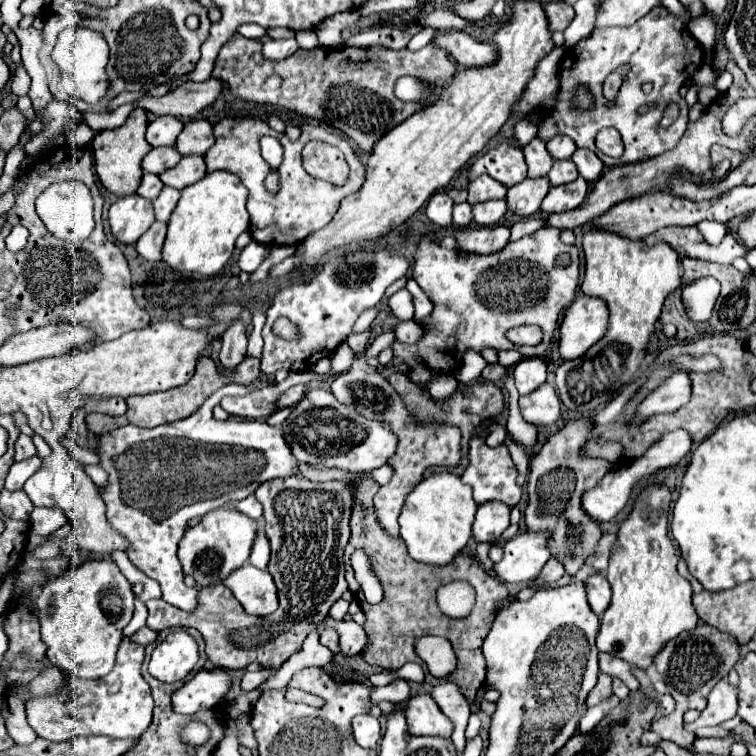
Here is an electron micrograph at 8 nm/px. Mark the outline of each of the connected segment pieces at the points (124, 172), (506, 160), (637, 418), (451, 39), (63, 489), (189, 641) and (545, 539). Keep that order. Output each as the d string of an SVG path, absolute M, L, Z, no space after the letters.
M133 110L125 124L113 130L101 130L95 134L93 138L93 154L95 154L95 170L97 176L101 180L101 184L117 194L133 194L137 192L139 184L141 184L141 176L143 176L143 168L141 168L141 160L143 156L151 150L151 146L145 140L145 130L147 130L147 114L145 110Z
M493 146L477 156L469 168L469 180L475 180L481 174L497 178L505 188L511 188L527 178L527 164L521 148L517 146Z
M685 372L671 374L665 382L661 382L653 392L649 392L643 402L637 406L635 416L631 418L633 426L643 424L653 414L677 412L691 398L691 378Z
M445 32L433 38L433 46L445 50L461 68L487 66L495 62L497 50L493 44L481 44L465 32Z
M49 462L25 482L23 490L29 494L35 507L57 506L63 510L63 504L75 496L71 466Z
M185 630L171 632L151 654L149 674L161 682L183 680L199 660L199 648L191 634Z
M525 526L521 532L503 544L505 556L495 564L495 574L501 582L529 584L533 582L545 562L551 558L549 542L553 532L529 532Z

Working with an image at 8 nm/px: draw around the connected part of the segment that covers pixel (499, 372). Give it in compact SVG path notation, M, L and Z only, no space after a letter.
M487 364L487 368L483 370L483 380L501 382L503 380L503 366L501 364Z

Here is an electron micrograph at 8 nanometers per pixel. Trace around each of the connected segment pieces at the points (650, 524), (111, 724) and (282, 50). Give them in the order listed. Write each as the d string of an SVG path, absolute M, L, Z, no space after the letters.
M653 482L639 492L633 510L617 532L607 568L613 598L601 616L597 648L599 652L619 656L621 660L643 670L651 666L653 656L665 646L667 640L683 630L695 628L699 620L691 604L691 584L679 576L679 556L671 538L667 536L669 504L671 490L661 482Z
M123 638L117 650L115 668L97 680L67 680L61 692L27 702L29 726L49 742L65 742L73 736L109 736L137 740L151 724L151 692L141 674L145 648Z
M267 38L263 42L263 56L269 60L283 60L283 58L289 58L297 48L299 46L297 46L295 38L289 38L289 40Z

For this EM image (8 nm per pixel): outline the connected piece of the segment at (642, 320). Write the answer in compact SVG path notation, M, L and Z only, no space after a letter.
M599 226L585 230L583 234L583 252L585 252L585 280L581 284L583 294L587 296L601 296L605 298L609 306L609 326L607 334L593 346L589 352L577 360L567 360L557 368L557 394L567 410L579 412L581 416L593 416L601 406L607 406L617 394L619 388L627 386L635 372L639 370L639 364L645 356L647 342L653 334L655 322L661 314L661 306L669 292L679 288L681 284L681 268L679 268L679 256L673 248L669 248L667 242L659 244L645 244L643 240L629 240L615 232L601 230Z

